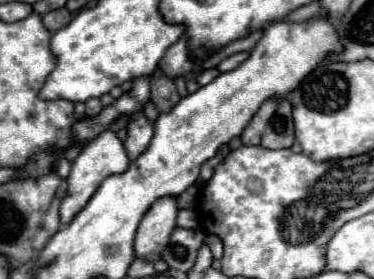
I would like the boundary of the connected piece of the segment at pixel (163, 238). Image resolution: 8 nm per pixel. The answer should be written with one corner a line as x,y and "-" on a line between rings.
160,198
152,204
152,208
142,218
136,240
134,240
134,254
136,258
142,258
146,262
156,262
168,240
172,230
176,228
176,198

